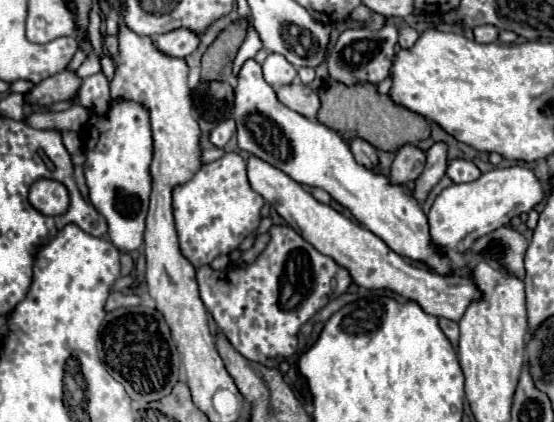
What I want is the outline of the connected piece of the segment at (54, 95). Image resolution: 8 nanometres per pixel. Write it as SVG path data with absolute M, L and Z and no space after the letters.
M62 70L50 78L46 78L44 82L36 84L34 90L24 94L24 102L26 106L50 106L54 102L66 100L70 98L76 90L80 88L80 80L76 78L74 72Z

